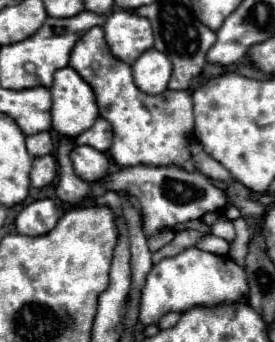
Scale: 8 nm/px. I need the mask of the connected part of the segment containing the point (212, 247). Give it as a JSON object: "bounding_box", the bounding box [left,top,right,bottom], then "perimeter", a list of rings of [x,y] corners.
{"bounding_box":[196,236,230,256],"perimeter":[[[204,236],[198,244],[196,244],[200,250],[206,250],[206,252],[212,252],[212,254],[218,254],[218,256],[226,256],[228,250],[230,250],[230,244],[218,236]]]}

